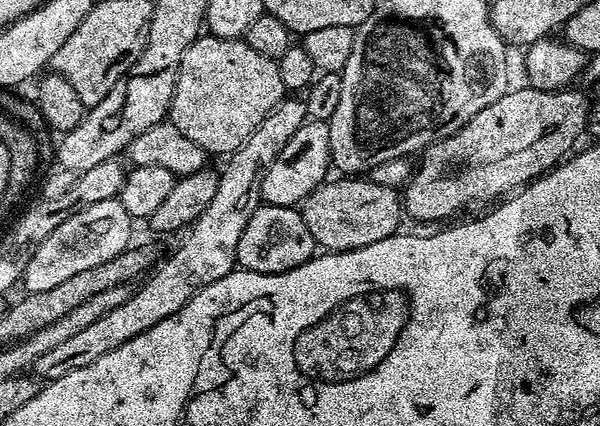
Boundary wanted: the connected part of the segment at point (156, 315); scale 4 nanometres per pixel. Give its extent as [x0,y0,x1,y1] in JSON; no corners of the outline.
[34,99,309,382]

